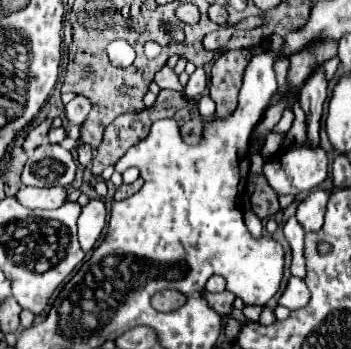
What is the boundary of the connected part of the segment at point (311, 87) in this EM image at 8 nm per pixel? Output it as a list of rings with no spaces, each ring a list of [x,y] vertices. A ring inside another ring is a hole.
[[[318,68],[308,82],[302,86],[300,90],[300,106],[306,114],[306,138],[308,138],[308,146],[316,148],[318,146],[318,132],[320,132],[320,118],[322,118],[322,104],[326,100],[326,78],[322,68]]]

